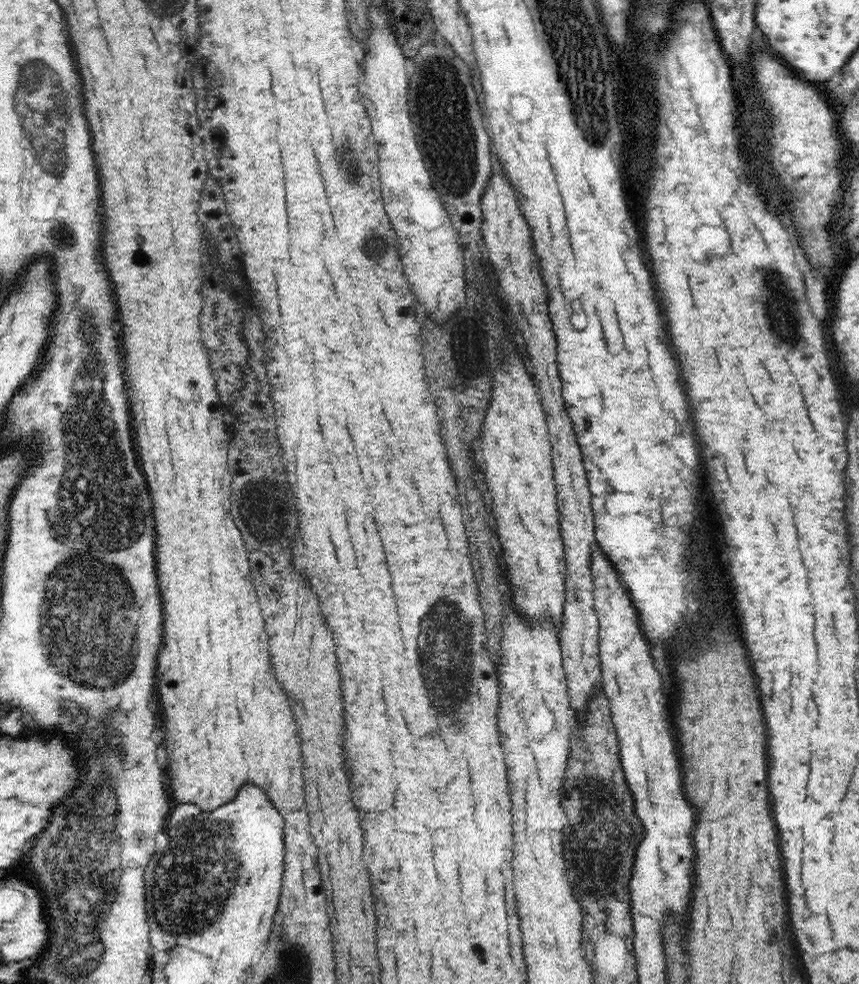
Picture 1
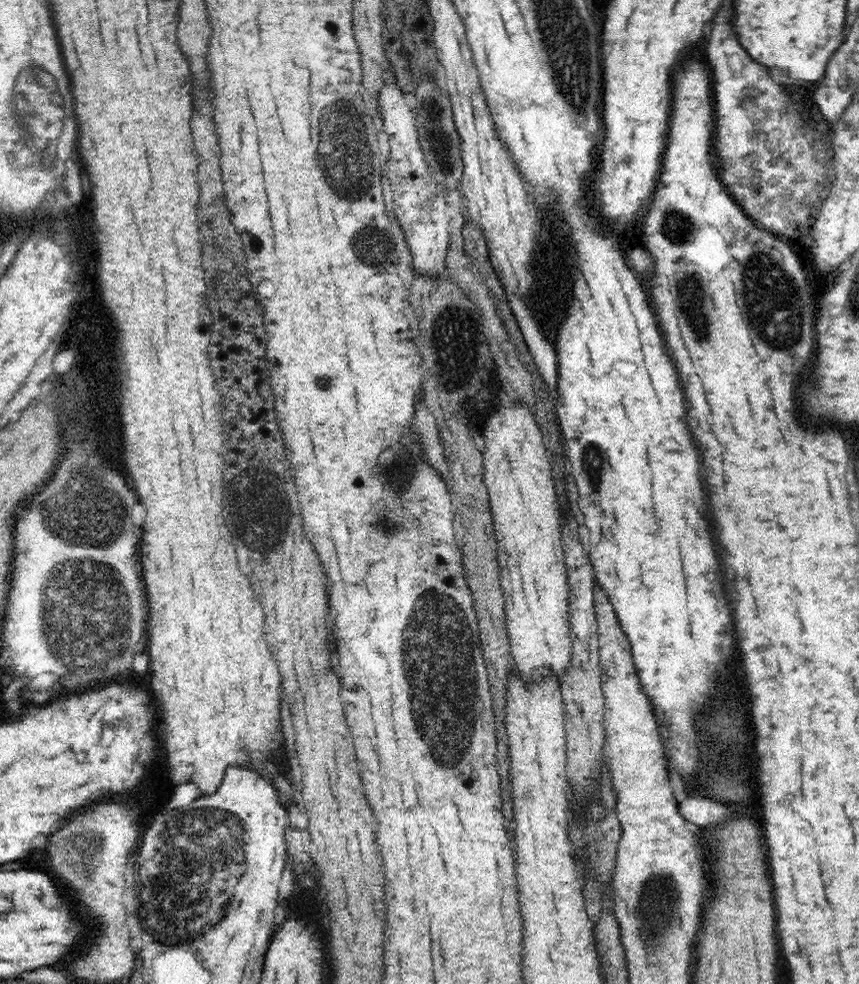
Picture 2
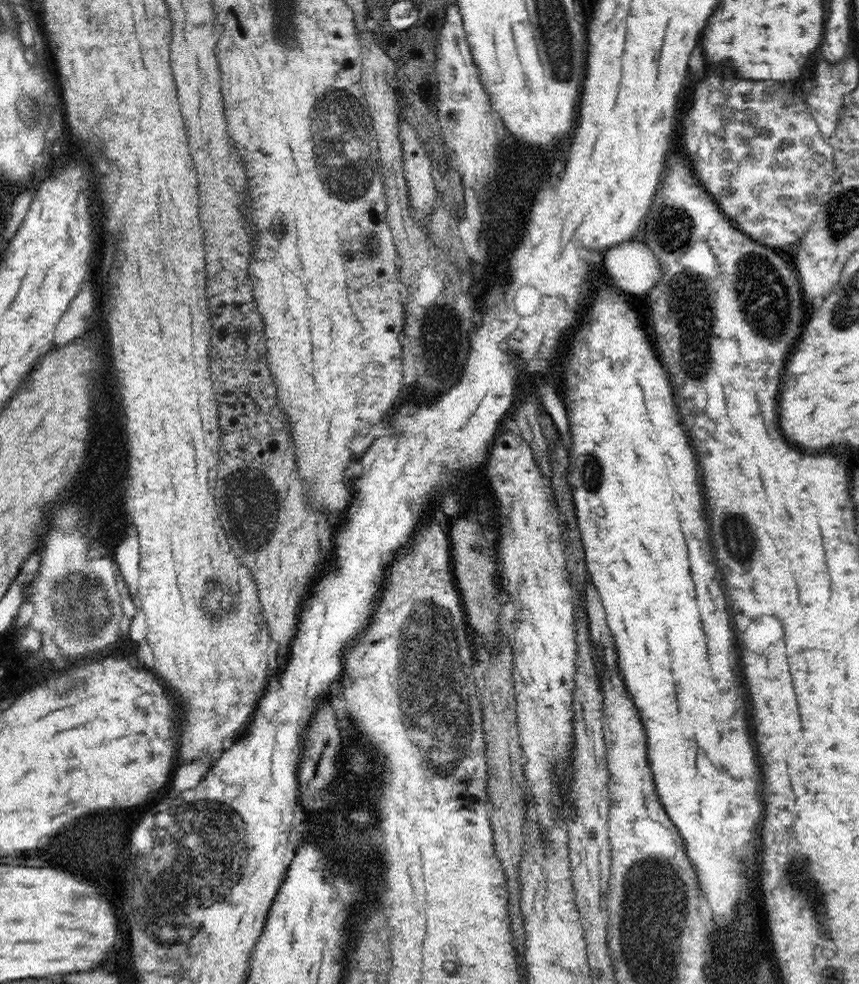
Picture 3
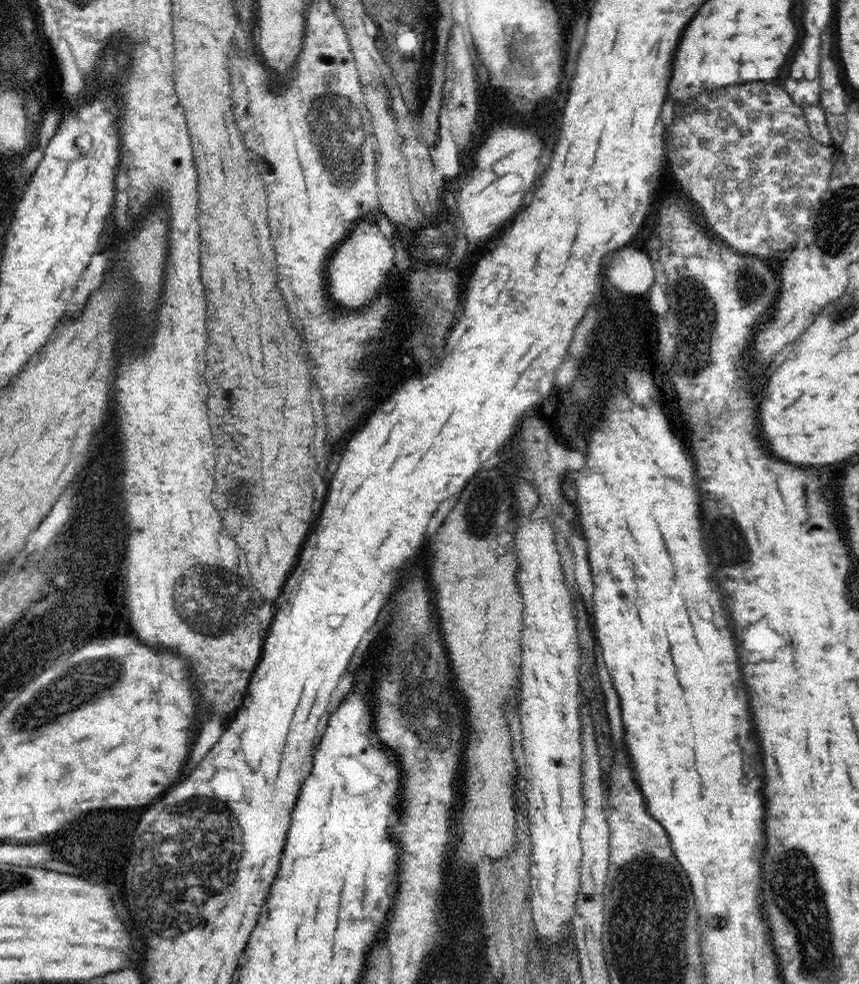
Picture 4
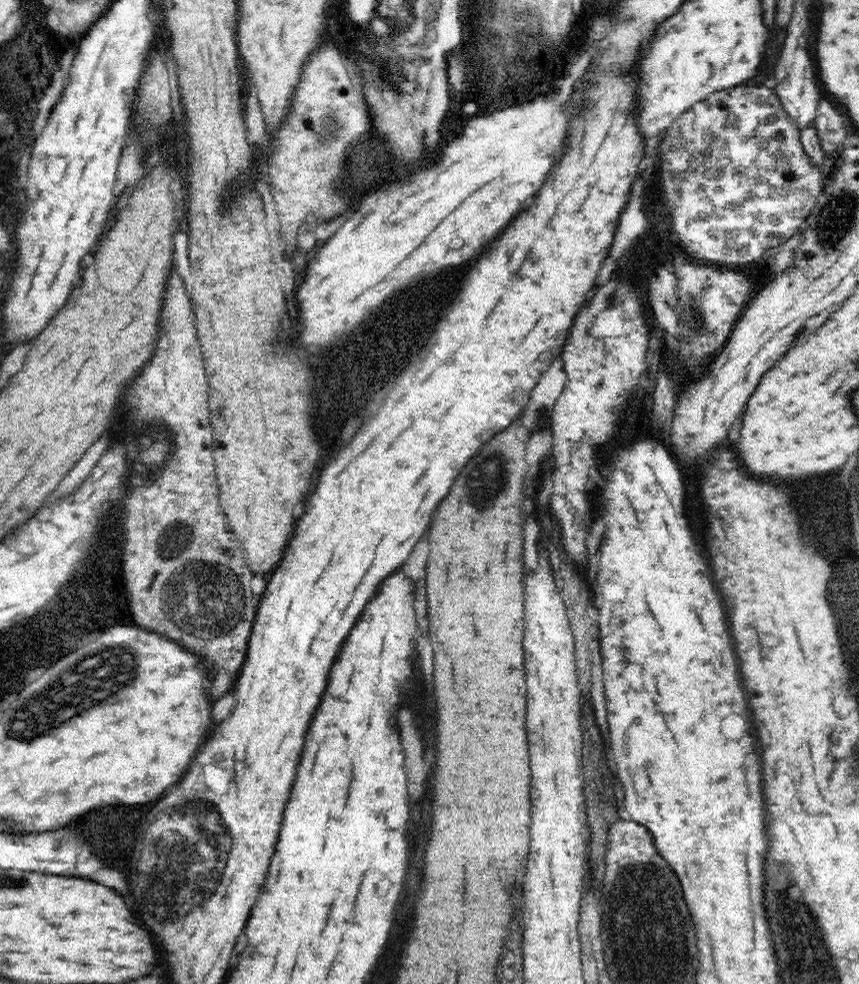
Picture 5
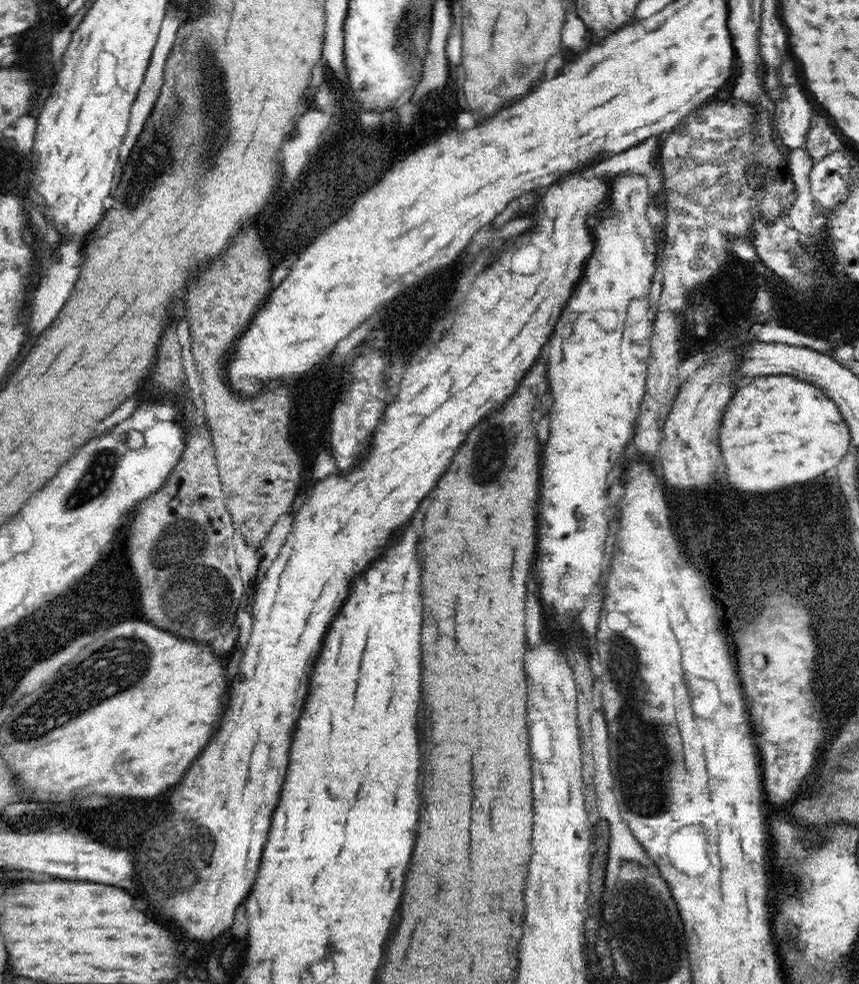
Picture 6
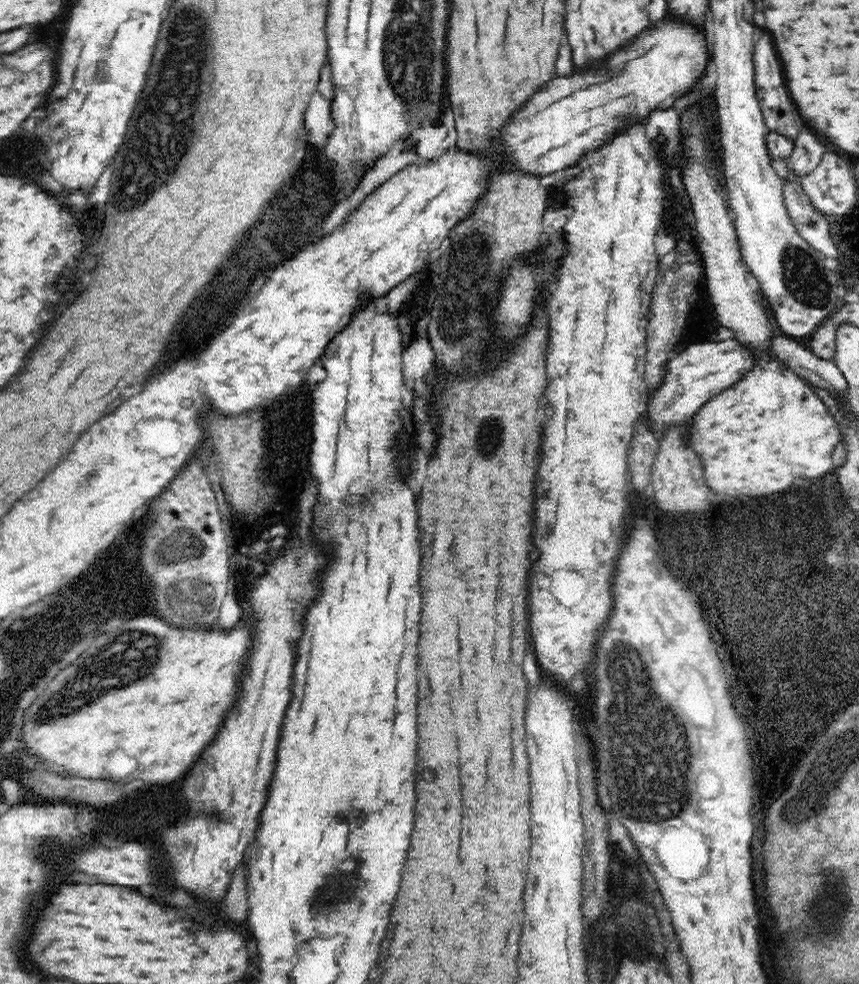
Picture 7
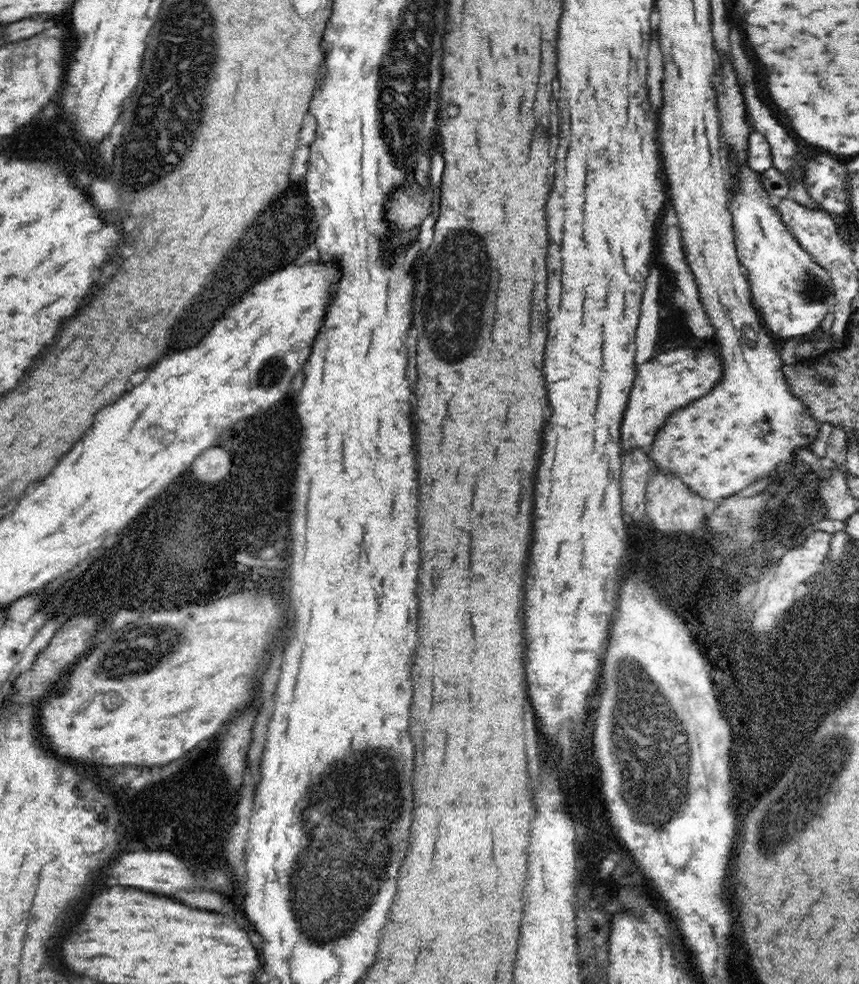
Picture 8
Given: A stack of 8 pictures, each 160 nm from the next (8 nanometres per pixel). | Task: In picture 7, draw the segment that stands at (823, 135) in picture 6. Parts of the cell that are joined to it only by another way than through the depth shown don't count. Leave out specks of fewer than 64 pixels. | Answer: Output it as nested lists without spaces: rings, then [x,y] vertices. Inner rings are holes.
[[[802,128],[793,143],[792,154],[787,158],[788,173],[800,178],[812,172],[821,161],[822,155],[828,152],[828,146],[808,128]]]

